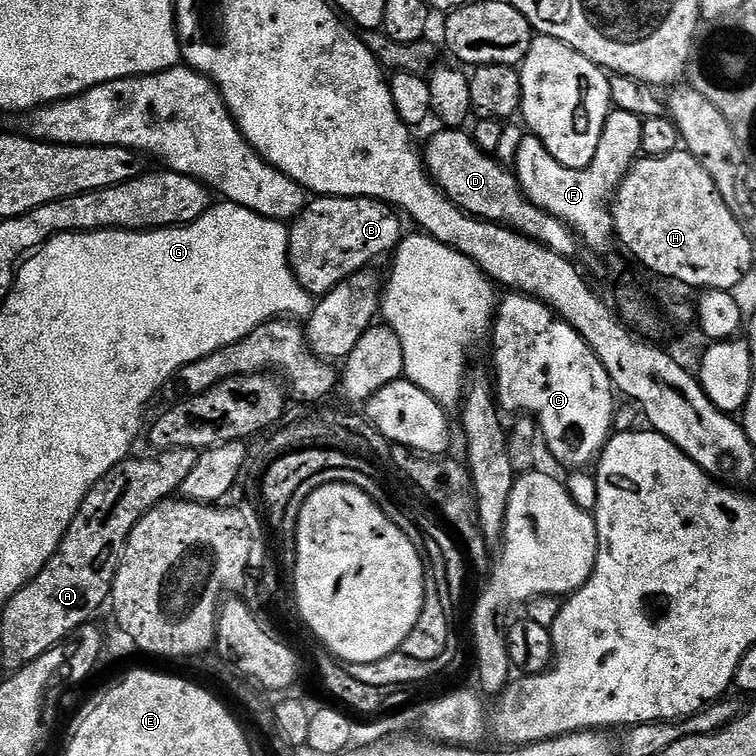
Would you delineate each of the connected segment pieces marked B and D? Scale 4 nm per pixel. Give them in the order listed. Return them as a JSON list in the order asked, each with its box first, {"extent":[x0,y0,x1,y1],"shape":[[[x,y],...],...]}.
[{"extent":[288,197,402,296],"shape":[[[315,197],[316,210],[306,210],[293,221],[288,235],[289,264],[296,280],[309,295],[321,296],[354,273],[365,271],[376,258],[391,253],[402,239],[393,209],[383,201],[368,197]]]},{"extent":[426,130,578,257],"shape":[[[440,130],[428,144],[426,152],[426,168],[437,188],[457,204],[467,215],[475,216],[477,220],[491,222],[528,236],[542,246],[554,250],[560,256],[575,257],[578,237],[571,228],[549,212],[536,208],[525,198],[520,190],[515,175],[504,168],[489,153],[483,152],[471,135],[464,130]]]}]

